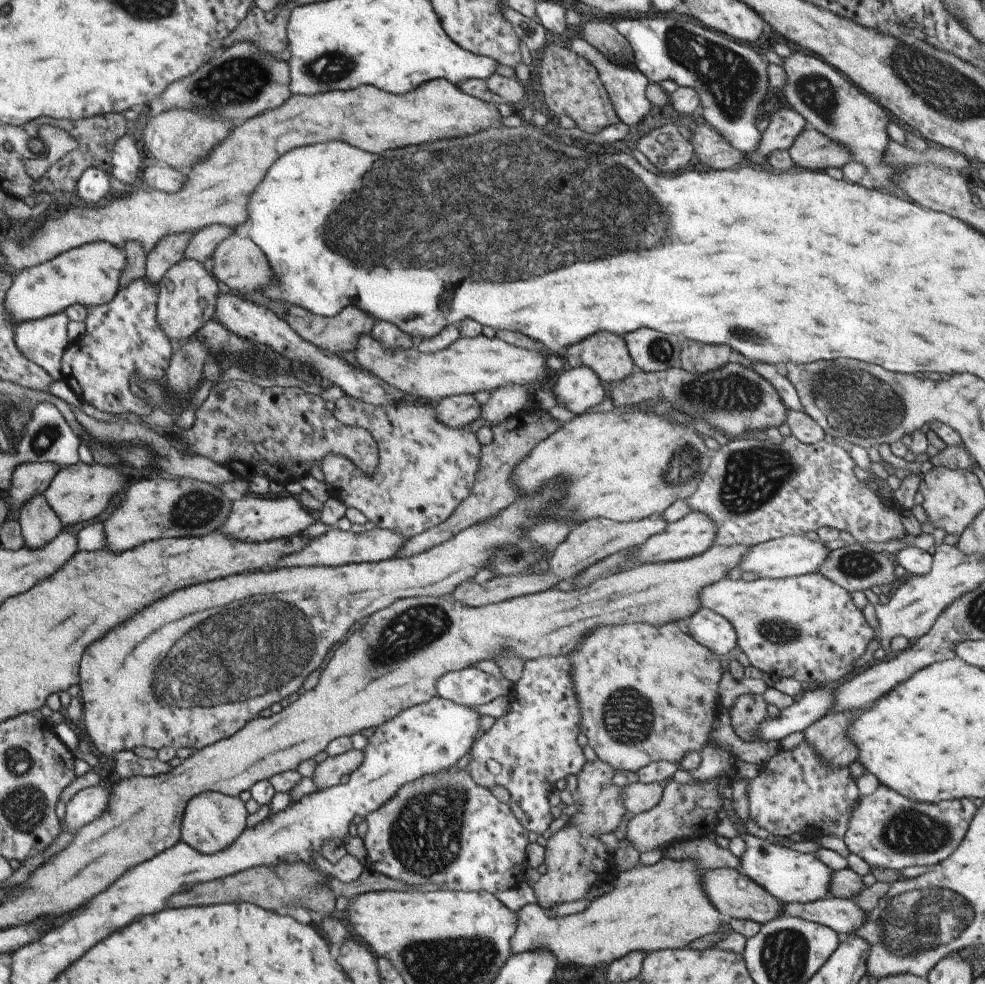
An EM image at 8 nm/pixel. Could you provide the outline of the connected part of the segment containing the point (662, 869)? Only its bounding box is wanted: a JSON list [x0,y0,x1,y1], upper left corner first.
[510,858,724,967]

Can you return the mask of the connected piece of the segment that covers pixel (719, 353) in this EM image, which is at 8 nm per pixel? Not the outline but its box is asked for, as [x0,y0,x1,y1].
[679,340,731,373]

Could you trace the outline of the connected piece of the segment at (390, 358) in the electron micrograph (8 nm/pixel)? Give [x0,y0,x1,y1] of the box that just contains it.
[352,333,544,403]

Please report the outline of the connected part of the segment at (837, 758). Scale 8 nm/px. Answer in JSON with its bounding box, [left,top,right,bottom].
[803,709,863,767]

